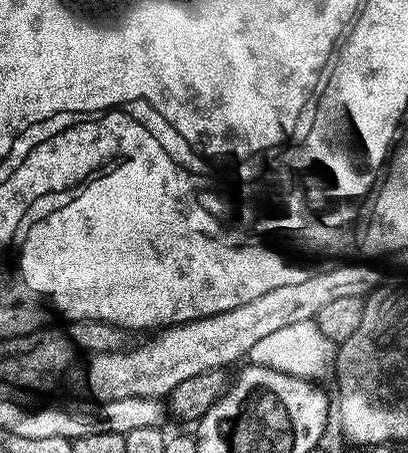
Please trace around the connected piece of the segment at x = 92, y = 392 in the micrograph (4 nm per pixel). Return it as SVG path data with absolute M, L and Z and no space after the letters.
M337 262L310 272L303 282L279 286L252 302L243 302L243 306L235 306L235 310L192 320L190 324L172 325L150 344L90 355L89 369L85 372L88 395L95 400L168 397L186 378L195 378L195 374L203 374L203 370L228 369L236 360L244 361L251 346L267 338L267 334L283 330L283 326L295 326L295 322L316 321L319 310L324 310L332 301L370 296L383 282L375 265L373 262Z

